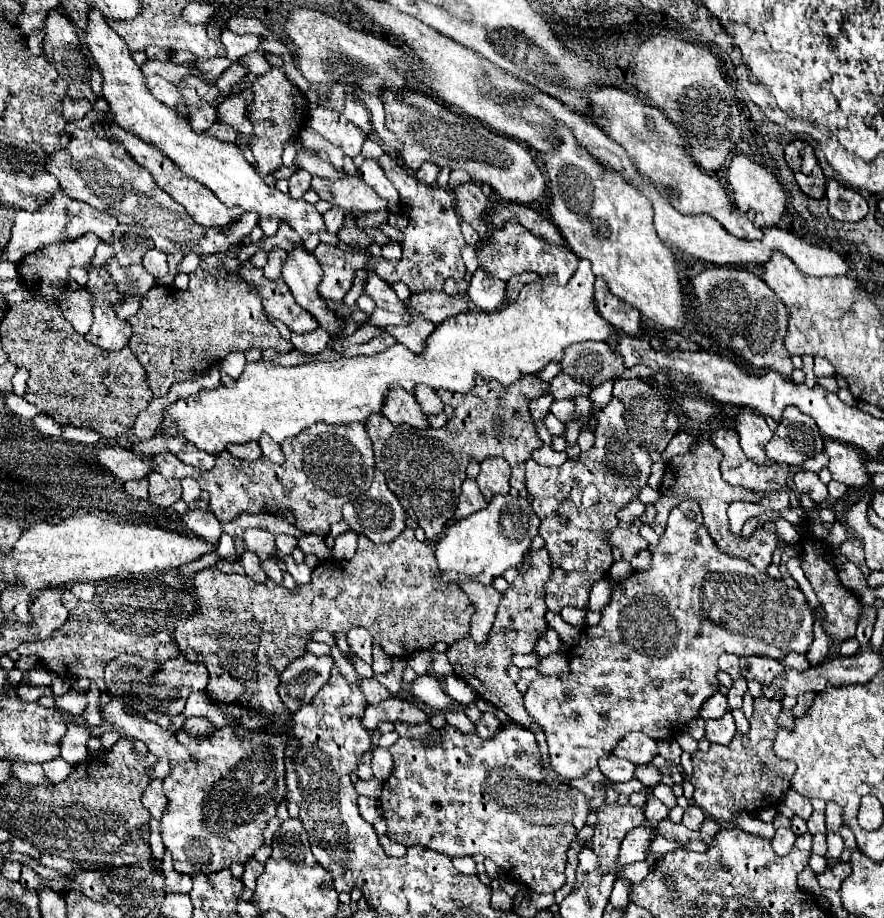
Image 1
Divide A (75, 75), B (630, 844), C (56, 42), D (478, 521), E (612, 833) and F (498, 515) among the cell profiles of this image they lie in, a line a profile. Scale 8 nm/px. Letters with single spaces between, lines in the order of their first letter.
A C
B
D F
E

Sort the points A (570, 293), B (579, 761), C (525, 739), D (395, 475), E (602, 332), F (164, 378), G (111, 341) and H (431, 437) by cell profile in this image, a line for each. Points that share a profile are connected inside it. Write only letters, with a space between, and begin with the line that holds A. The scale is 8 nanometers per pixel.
A E
B
C
D H
F
G

